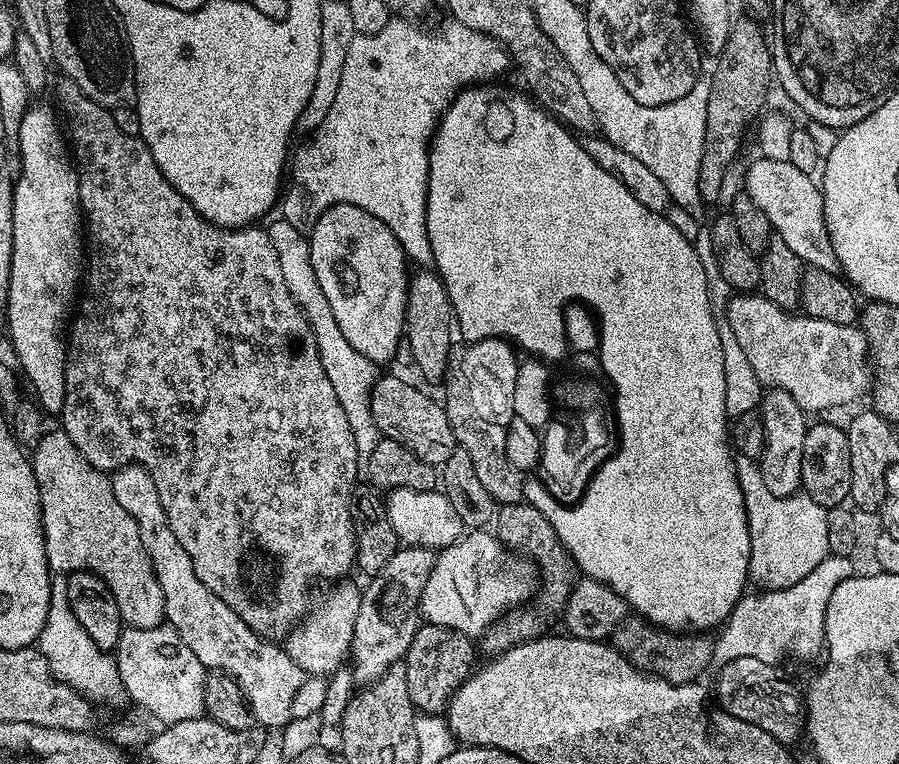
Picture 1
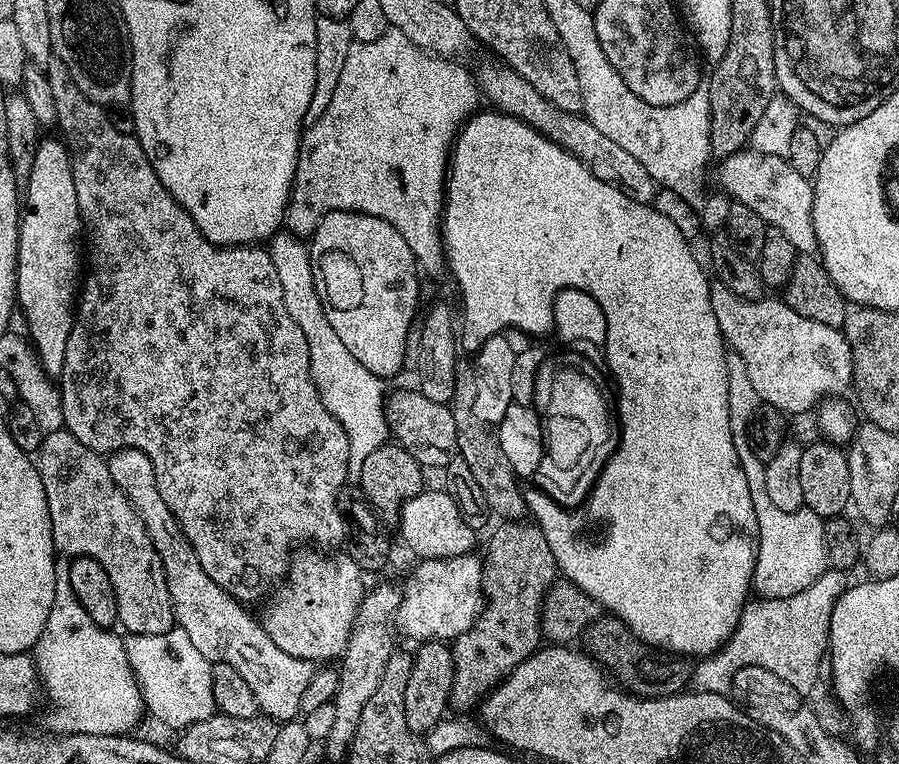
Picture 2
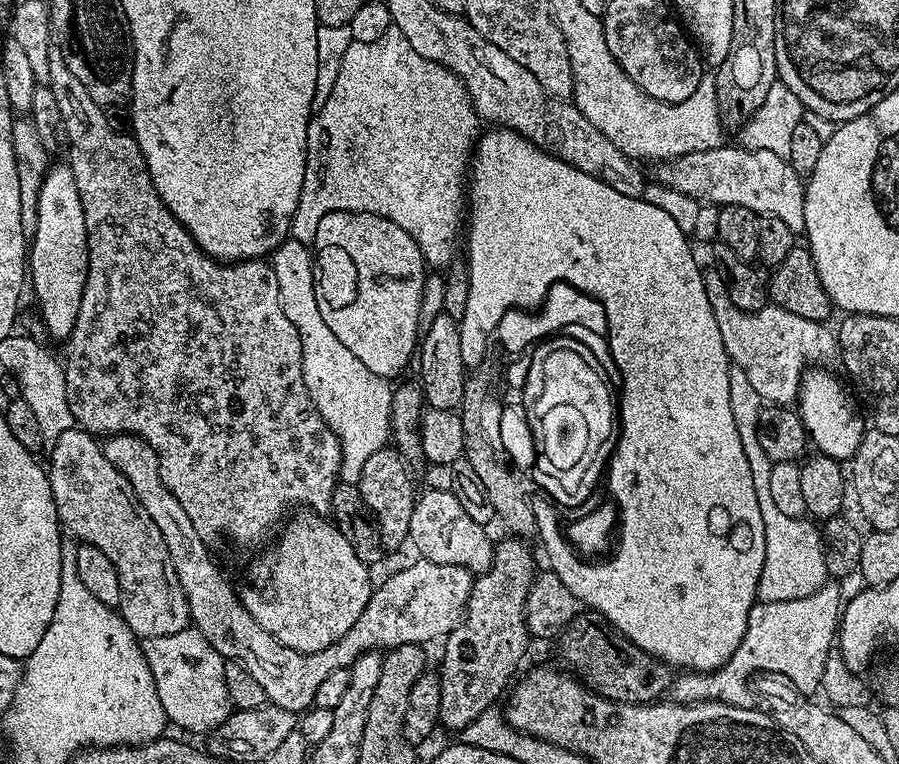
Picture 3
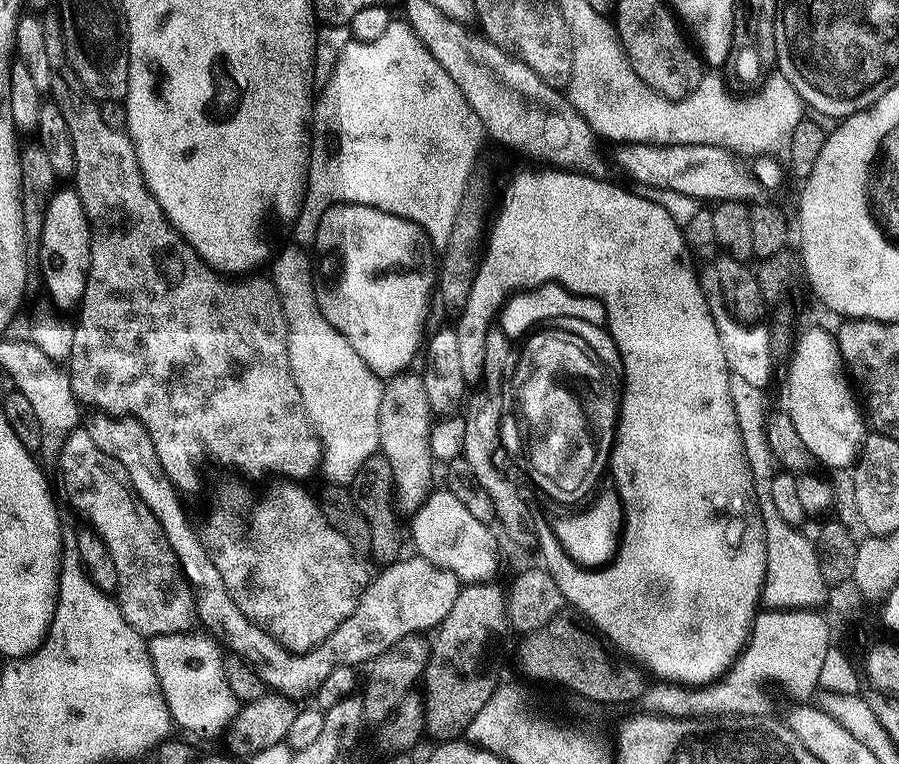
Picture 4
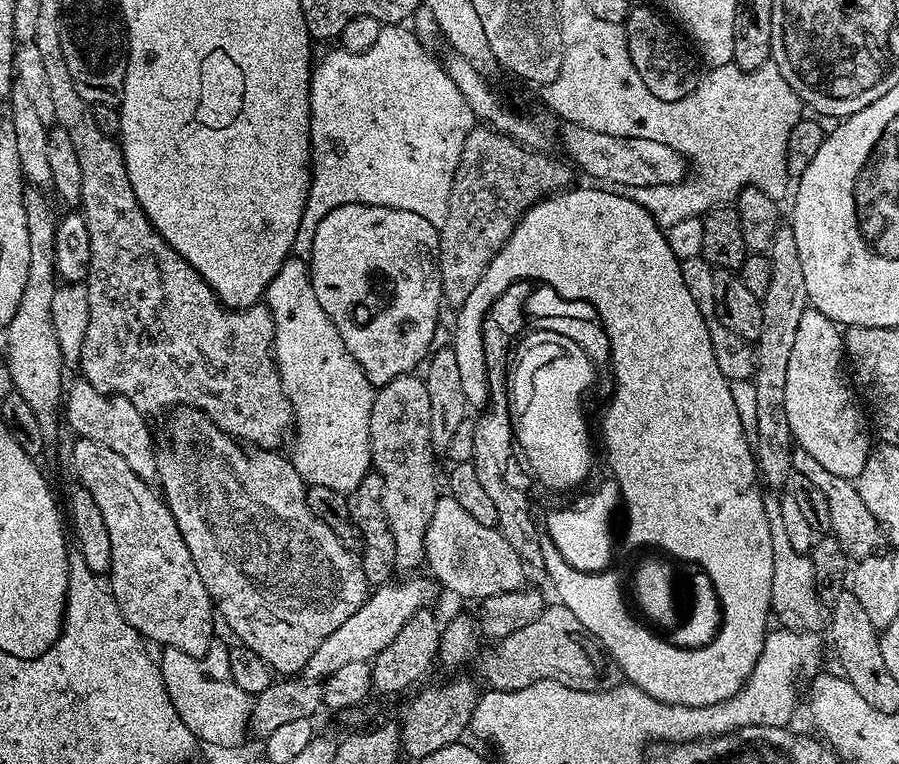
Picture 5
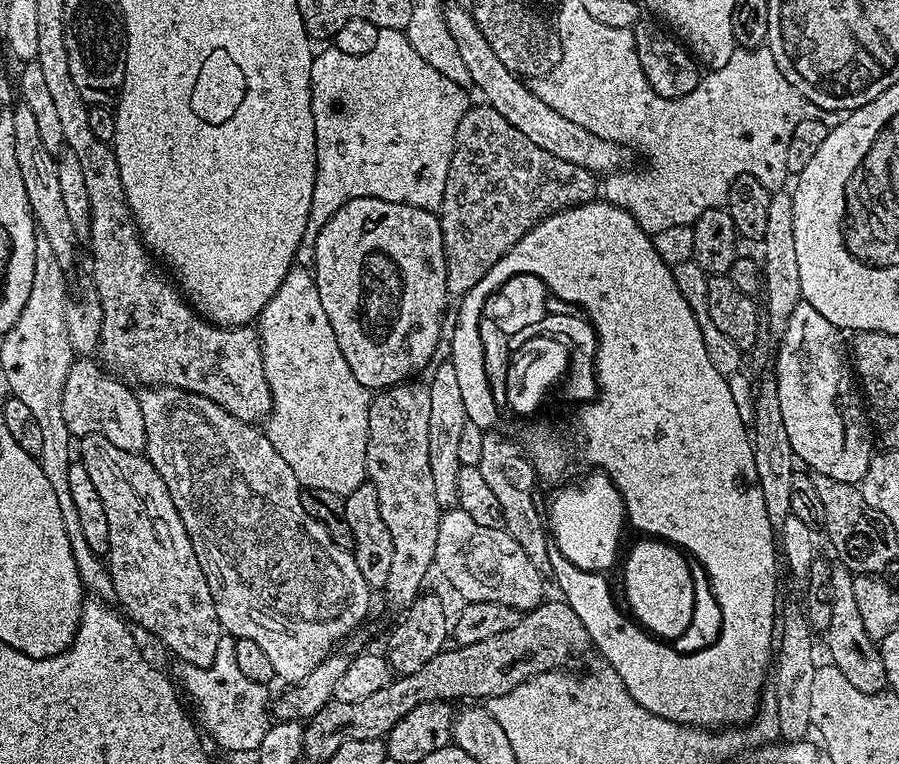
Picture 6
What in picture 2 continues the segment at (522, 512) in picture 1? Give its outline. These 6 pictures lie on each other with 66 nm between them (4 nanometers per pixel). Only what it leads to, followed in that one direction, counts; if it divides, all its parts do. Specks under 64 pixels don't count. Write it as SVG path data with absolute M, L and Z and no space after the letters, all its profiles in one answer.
M524 518L504 520L493 530L488 540L488 560L486 556L483 566L484 609L474 626L456 637L451 645L454 682L450 704L453 709L475 709L527 656L538 651L542 644L540 610L546 590L558 576L546 534L542 534L535 522Z

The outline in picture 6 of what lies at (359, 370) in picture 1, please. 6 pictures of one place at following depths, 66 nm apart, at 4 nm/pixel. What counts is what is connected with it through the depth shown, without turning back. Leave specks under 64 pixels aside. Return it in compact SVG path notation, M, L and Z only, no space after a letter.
M294 266L288 271L282 286L278 286L274 298L270 298L270 302L266 302L266 306L261 310L258 317L258 331L260 349L262 350L262 366L272 395L272 411L266 417L266 431L274 450L278 450L278 454L282 454L282 458L286 458L286 466L290 466L290 470L294 470L294 478L298 478L301 488L330 490L330 494L349 496L356 487L365 483L367 477L367 426L369 425L370 406L374 396L370 389L362 386L362 382L358 382L358 378L354 378L350 366L346 366L346 358L342 358L338 338L334 338L334 326L330 326L330 318L326 318L326 309L322 306L321 296L318 295L316 277L309 269Z

